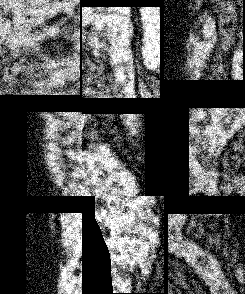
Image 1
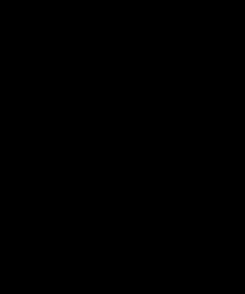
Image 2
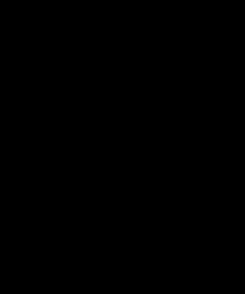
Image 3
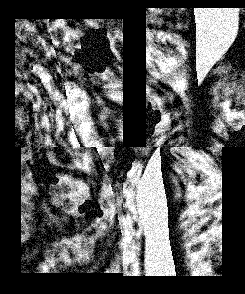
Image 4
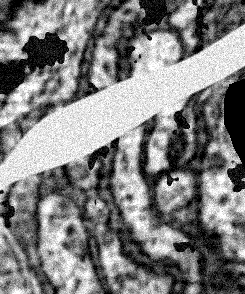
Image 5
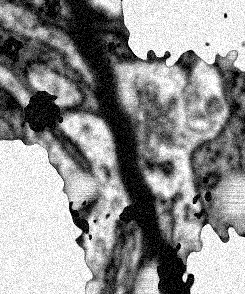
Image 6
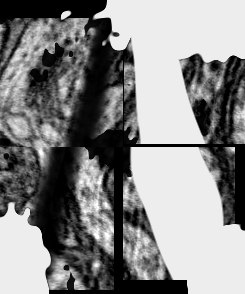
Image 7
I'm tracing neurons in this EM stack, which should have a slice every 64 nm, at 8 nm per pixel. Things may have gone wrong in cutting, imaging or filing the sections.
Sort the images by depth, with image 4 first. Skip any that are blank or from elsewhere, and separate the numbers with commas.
4, 5, 6, 7, 1

